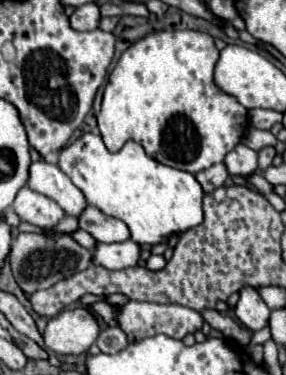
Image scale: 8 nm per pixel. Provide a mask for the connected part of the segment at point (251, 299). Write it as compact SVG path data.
M244 286L240 300L234 308L238 320L252 332L262 330L268 326L270 320L270 308L264 304L264 300L258 296L258 292L252 286Z

